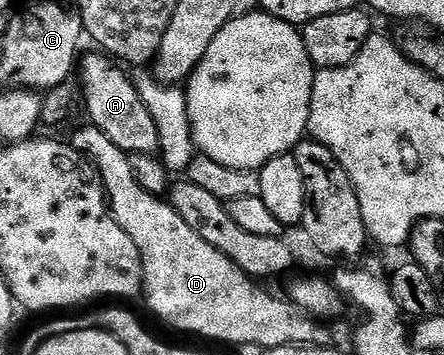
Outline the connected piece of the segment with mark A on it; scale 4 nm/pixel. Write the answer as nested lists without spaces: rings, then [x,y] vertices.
[[[104,53],[96,55],[85,54],[78,63],[78,79],[84,86],[82,91],[82,105],[88,109],[87,122],[93,127],[102,129],[118,149],[134,153],[146,153],[156,155],[160,149],[160,138],[158,137],[158,125],[154,117],[150,117],[150,109],[138,97],[138,89],[135,82],[130,78],[123,66],[117,60]]]

